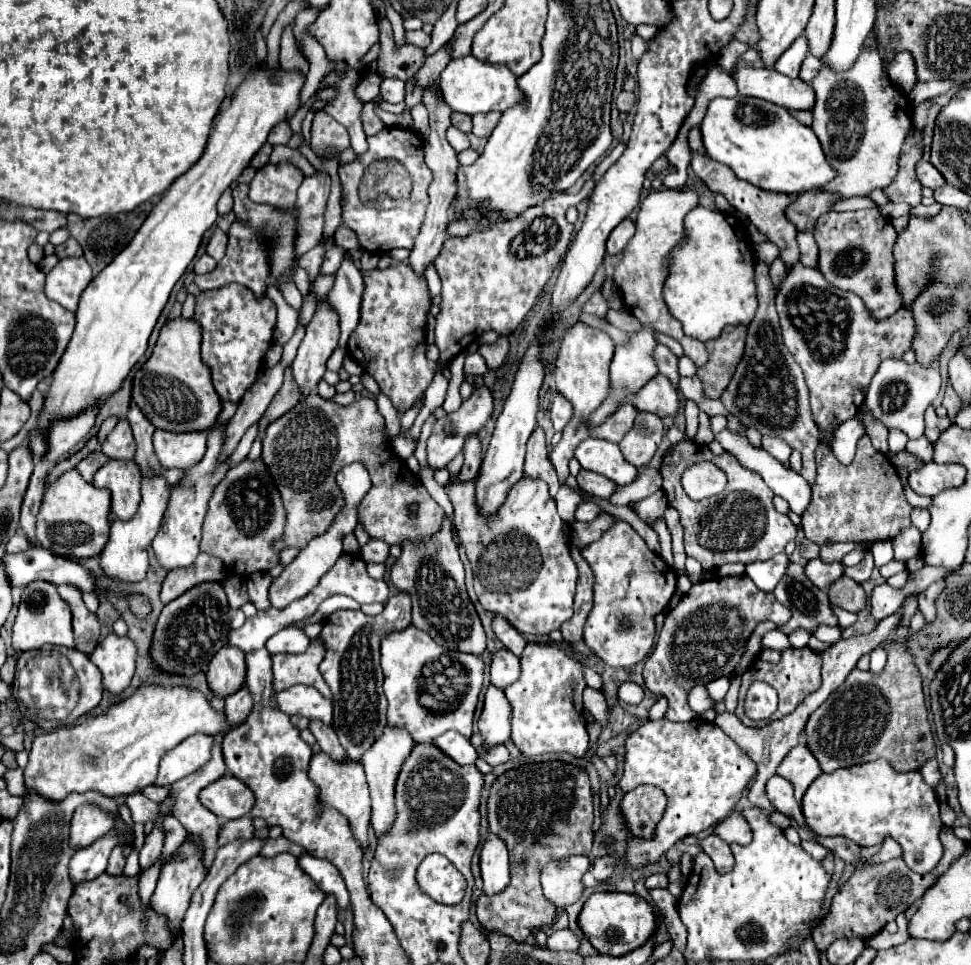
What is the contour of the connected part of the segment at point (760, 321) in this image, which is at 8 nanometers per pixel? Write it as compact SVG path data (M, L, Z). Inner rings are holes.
M757 263L755 265L755 285L757 285L757 299L759 309L755 319L749 323L747 329L747 347L745 355L721 395L721 403L725 409L735 415L745 427L755 427L761 435L779 437L797 449L803 455L803 471L801 475L813 483L815 481L815 449L819 447L819 429L811 415L809 405L809 389L803 381L803 373L799 365L793 361L793 355L785 349L781 341L779 317L775 309L775 287L769 277L769 267Z

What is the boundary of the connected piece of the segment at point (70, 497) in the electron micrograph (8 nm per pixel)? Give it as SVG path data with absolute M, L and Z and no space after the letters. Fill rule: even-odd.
M69 469L45 489L37 515L37 541L43 549L69 559L95 557L109 539L109 527L109 491L87 483L77 469Z

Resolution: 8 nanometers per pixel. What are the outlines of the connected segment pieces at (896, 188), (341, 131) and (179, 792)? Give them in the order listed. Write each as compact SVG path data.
M913 127L911 135L907 137L903 151L901 151L901 161L899 161L899 173L893 179L893 183L885 189L887 197L891 203L909 203L911 207L917 207L921 203L921 183L915 173L915 163L921 159L921 151L917 149L917 143L921 139L921 133Z
M317 111L313 119L313 137L311 137L311 149L315 153L325 153L329 147L335 147L339 151L349 147L349 133L347 129L337 123L333 117L329 117L325 111Z
M219 733L219 735L215 737L213 757L211 757L209 765L205 765L205 769L199 769L197 773L193 773L193 775L189 775L189 777L183 777L183 779L175 781L175 783L171 785L171 789L169 789L169 791L171 791L171 793L169 793L169 797L173 797L171 813L173 813L179 821L181 821L181 825L183 825L189 833L201 835L201 837L203 837L203 841L205 841L205 869L209 869L209 867L211 867L213 857L215 857L215 853L217 853L217 849L219 849L219 845L217 845L217 833L219 833L219 829L221 829L221 823L219 823L219 817L215 817L213 813L209 813L209 811L207 811L207 809L199 803L197 793L199 793L205 785L213 783L215 779L219 779L221 775L225 775L225 773L227 773L227 767L225 767L223 755L221 755L221 741L223 741L223 735L225 735L225 733Z

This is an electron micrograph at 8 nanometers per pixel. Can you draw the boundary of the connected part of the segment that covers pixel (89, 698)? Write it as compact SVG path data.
M63 649L63 655L71 661L75 673L77 673L77 679L81 683L79 703L71 713L71 723L73 723L81 715L89 713L93 707L99 705L101 695L103 695L103 685L101 685L99 669L89 661L89 657L85 653L79 653L77 649Z

